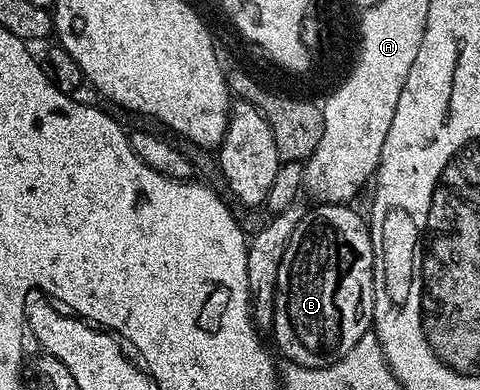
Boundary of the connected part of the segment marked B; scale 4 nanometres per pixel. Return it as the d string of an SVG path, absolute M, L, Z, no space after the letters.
M343 203L340 205L319 204L318 209L311 208L306 216L296 227L296 231L292 231L288 247L282 256L280 263L280 275L278 276L278 286L276 287L276 295L274 296L274 328L272 336L278 344L277 352L283 353L283 358L286 361L294 361L297 365L303 365L309 369L319 369L325 365L336 363L344 355L348 355L348 351L352 351L352 347L356 347L356 343L360 343L360 339L365 333L371 332L374 324L374 259L376 256L376 241L372 236L371 226L366 225L366 221L354 209L349 209L349 204Z

